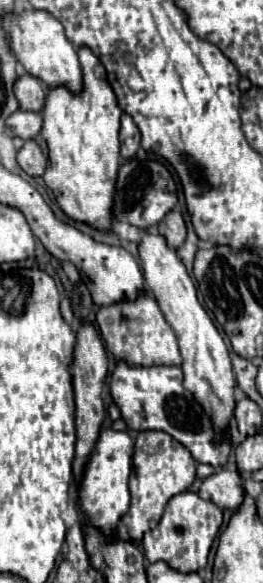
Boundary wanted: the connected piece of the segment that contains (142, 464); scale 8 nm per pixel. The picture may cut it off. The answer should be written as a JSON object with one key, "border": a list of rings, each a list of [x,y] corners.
{"border":[[[141,431],[135,439],[135,455],[133,455],[133,471],[129,479],[129,493],[131,493],[131,509],[123,517],[123,525],[129,531],[133,541],[141,541],[143,535],[157,527],[167,501],[189,489],[195,481],[195,459],[191,453],[175,441],[165,431]]]}

